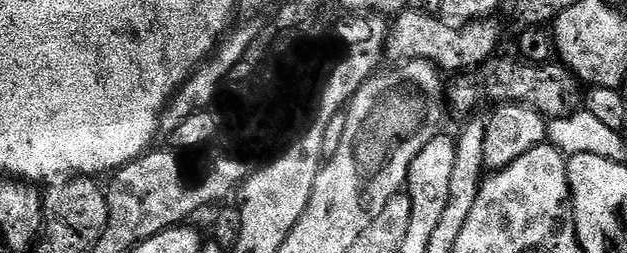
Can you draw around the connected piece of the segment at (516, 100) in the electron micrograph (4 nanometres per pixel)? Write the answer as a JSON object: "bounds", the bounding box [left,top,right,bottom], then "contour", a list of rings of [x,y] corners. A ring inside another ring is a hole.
{"bounds":[447,59,583,121],"contour":[[[524,59],[485,61],[476,74],[461,74],[447,88],[447,108],[450,113],[458,112],[461,118],[469,118],[480,104],[494,100],[494,105],[525,104],[535,110],[546,121],[562,120],[576,116],[583,108],[583,84],[577,76],[560,62],[531,64]]]}

